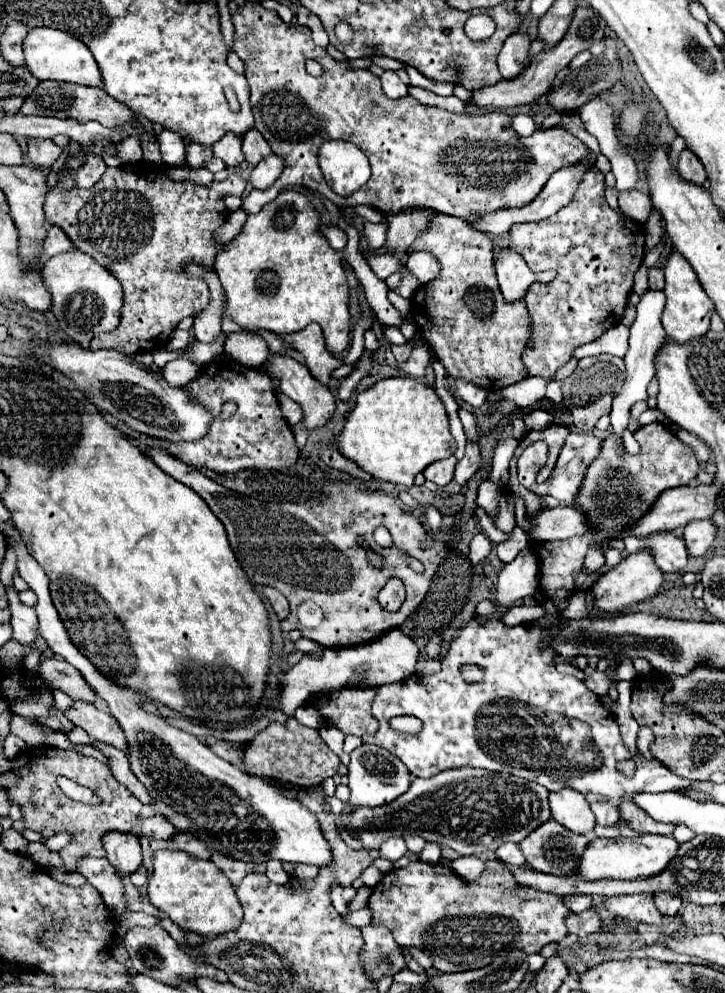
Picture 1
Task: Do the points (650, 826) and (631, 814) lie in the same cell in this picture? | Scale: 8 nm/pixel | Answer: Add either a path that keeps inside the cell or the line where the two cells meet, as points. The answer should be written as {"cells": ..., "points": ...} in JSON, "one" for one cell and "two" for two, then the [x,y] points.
{"cells":"one","points":[[641,819]]}

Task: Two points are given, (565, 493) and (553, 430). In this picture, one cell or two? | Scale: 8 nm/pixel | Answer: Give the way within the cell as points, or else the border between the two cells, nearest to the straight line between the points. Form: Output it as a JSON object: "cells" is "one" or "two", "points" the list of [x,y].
{"cells":"two","points":[[550,477],[552,471],[554,470],[554,467],[556,466],[561,450],[564,448],[566,439],[568,438],[568,435],[571,433],[572,429]]}

